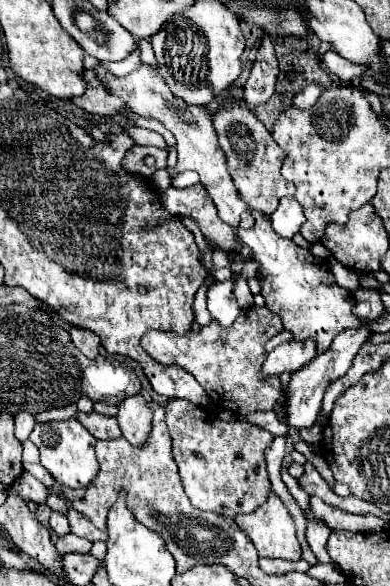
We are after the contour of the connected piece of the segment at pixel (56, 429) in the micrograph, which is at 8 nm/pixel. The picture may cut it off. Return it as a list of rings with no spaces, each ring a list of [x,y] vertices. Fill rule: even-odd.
[[[75,417],[67,419],[67,421],[37,423],[29,439],[41,451],[41,465],[63,487],[87,489],[89,481],[93,481],[93,477],[97,477],[97,473],[99,473],[99,463],[95,459],[95,443],[97,443],[97,439]]]

